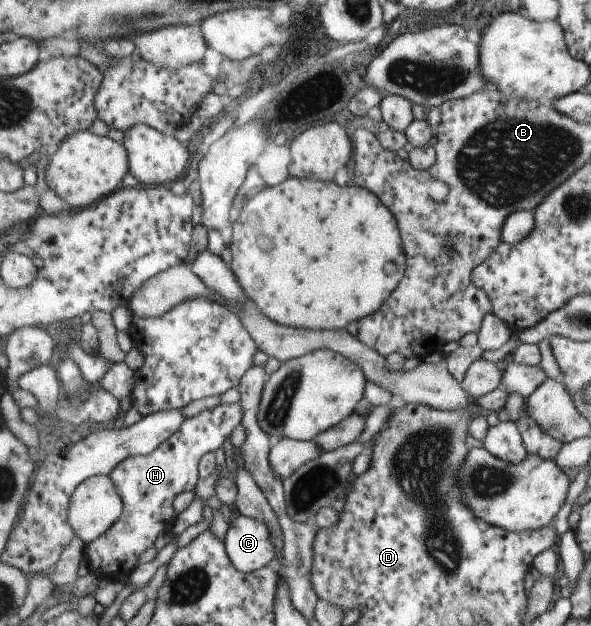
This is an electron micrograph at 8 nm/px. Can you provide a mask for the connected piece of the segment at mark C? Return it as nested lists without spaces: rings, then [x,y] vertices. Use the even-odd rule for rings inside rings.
[[[246,515],[230,524],[224,541],[234,566],[246,574],[267,567],[278,556],[269,527]]]

